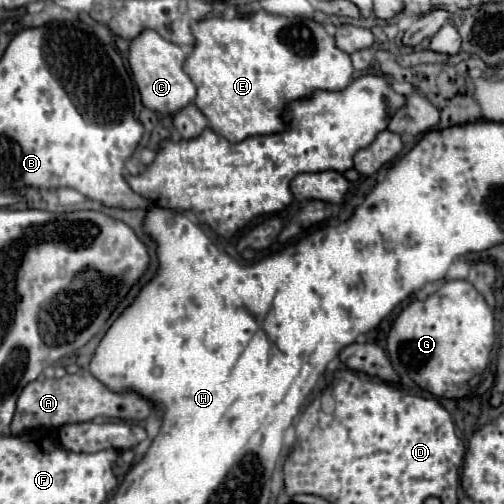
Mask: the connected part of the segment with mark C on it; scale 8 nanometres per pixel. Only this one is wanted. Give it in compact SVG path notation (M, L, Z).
M153 30L141 32L131 42L129 64L133 70L135 82L139 86L141 100L147 108L161 112L161 114L177 114L181 108L185 108L187 104L191 104L195 100L195 84L183 70L185 60L187 60L187 56L183 54L183 50L177 44L167 42Z

